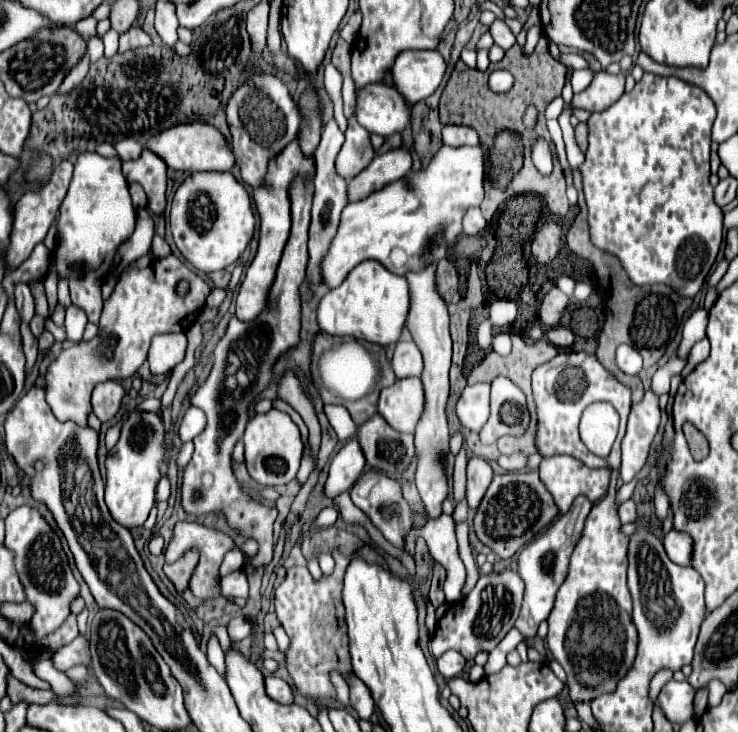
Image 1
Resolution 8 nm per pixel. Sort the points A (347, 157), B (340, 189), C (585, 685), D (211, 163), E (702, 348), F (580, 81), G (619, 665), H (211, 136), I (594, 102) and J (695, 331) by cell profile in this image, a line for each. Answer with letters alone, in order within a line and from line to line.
A
B
C G
D H
E
F
I
J

